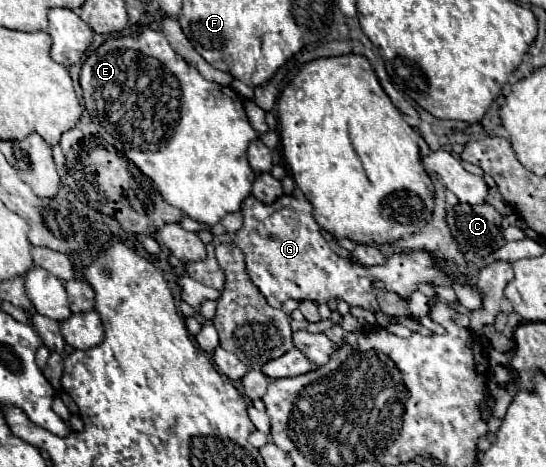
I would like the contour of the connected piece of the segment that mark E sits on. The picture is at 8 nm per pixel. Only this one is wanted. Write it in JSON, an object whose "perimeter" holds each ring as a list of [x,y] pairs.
{"perimeter":[[[141,26],[135,34],[131,36],[119,36],[119,38],[107,38],[105,44],[101,44],[83,64],[83,70],[81,70],[81,88],[83,88],[83,98],[85,98],[85,108],[91,116],[91,120],[95,122],[97,126],[97,132],[109,142],[113,144],[119,152],[123,152],[145,176],[149,176],[153,180],[153,184],[157,186],[157,190],[161,192],[163,200],[175,208],[179,208],[181,212],[185,212],[189,218],[197,220],[199,224],[217,224],[219,220],[223,220],[223,216],[231,214],[231,212],[239,212],[241,210],[241,204],[243,200],[251,194],[251,184],[255,180],[255,174],[251,170],[251,166],[247,164],[247,144],[255,138],[259,138],[259,134],[253,130],[253,126],[249,124],[247,120],[247,114],[245,114],[245,108],[243,108],[243,100],[241,96],[229,88],[229,86],[221,86],[221,84],[215,84],[215,82],[209,82],[205,80],[197,68],[193,68],[191,64],[187,64],[173,48],[171,44],[167,42],[165,34],[163,32],[155,32],[151,30],[149,26]]]}

